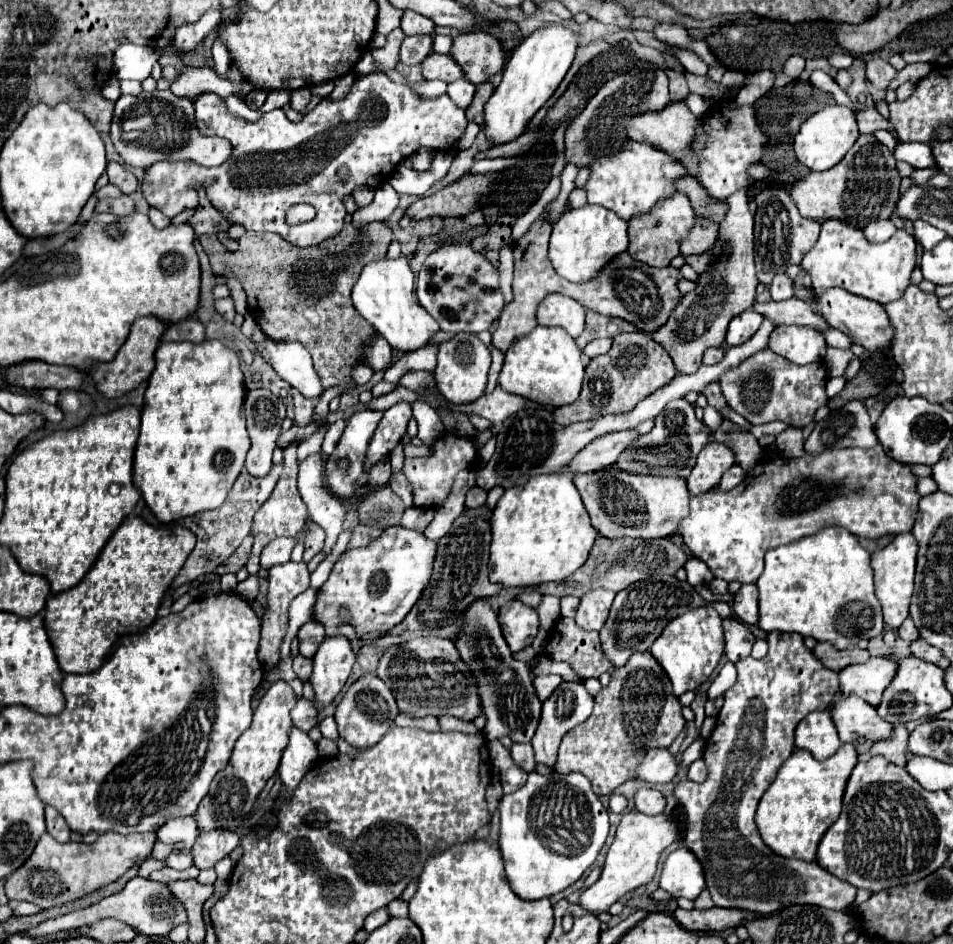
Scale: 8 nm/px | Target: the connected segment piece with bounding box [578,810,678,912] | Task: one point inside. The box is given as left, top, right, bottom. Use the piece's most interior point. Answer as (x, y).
(631, 861)

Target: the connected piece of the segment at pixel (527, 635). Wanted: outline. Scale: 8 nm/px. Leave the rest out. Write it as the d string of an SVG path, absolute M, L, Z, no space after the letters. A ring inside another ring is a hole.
M506 602L498 612L498 620L502 626L502 634L512 652L524 650L532 644L538 632L538 614L534 608L526 606L524 602Z

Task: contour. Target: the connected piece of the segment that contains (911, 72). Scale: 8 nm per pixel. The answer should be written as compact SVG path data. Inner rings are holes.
M932 63L908 64L904 69L896 74L894 80L890 83L888 89L896 89L906 81L918 82L928 75L933 69Z

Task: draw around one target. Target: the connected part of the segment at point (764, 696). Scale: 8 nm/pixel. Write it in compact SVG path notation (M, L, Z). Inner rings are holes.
M770 632L766 640L770 644L770 650L762 660L748 656L736 662L738 680L724 694L724 706L702 754L708 768L708 778L702 784L682 780L674 788L674 796L678 798L686 816L684 842L704 868L706 888L710 890L714 906L750 910L760 916L768 916L790 904L814 904L828 910L844 910L854 902L856 896L856 888L852 884L828 874L816 862L804 862L774 854L764 844L754 822L762 794L776 778L782 762L794 752L794 728L806 714L814 710L826 710L834 702L834 694L838 692L838 674L822 666L822 662L804 646L800 634Z

